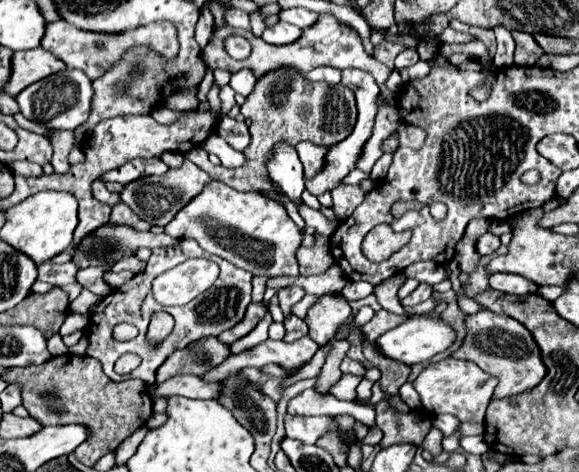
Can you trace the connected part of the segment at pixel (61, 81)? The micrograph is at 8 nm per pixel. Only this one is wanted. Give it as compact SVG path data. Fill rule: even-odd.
M65 68L61 72L55 72L53 76L47 76L27 86L17 96L17 104L21 108L21 114L31 122L37 122L49 130L75 130L77 126L81 126L81 122L87 120L91 112L91 96L93 96L93 86L87 74L81 70Z

